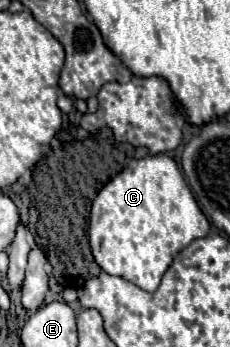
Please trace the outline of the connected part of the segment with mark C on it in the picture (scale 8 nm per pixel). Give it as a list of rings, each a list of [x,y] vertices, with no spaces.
[[[156,154],[148,158],[136,160],[132,166],[124,168],[120,174],[116,174],[94,198],[92,210],[90,210],[90,246],[92,246],[92,256],[96,264],[112,276],[122,276],[136,286],[154,292],[168,270],[168,266],[174,260],[174,254],[178,254],[182,248],[186,248],[192,240],[204,238],[208,234],[208,220],[198,208],[178,164],[166,156],[166,154]]]

